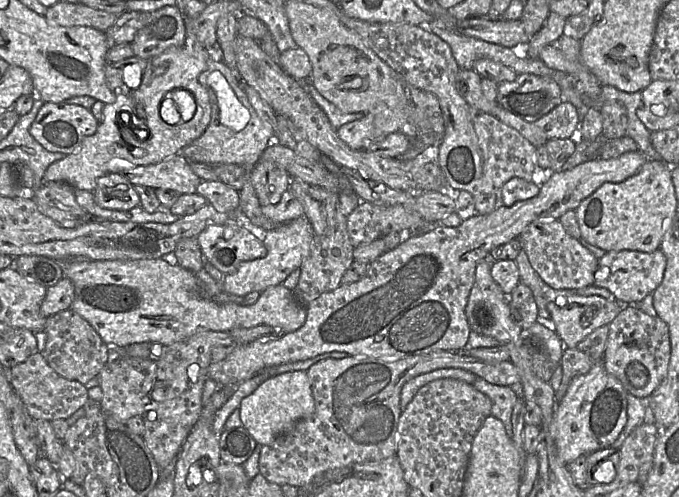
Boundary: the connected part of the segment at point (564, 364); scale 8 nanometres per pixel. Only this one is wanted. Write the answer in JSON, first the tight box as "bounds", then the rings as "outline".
{"bounds":[555,325,609,406],"outline":[[[609,325],[601,326],[579,342],[575,348],[563,351],[560,361],[562,381],[555,394],[556,406],[575,377],[586,374],[595,363],[602,361],[608,334]]]}

